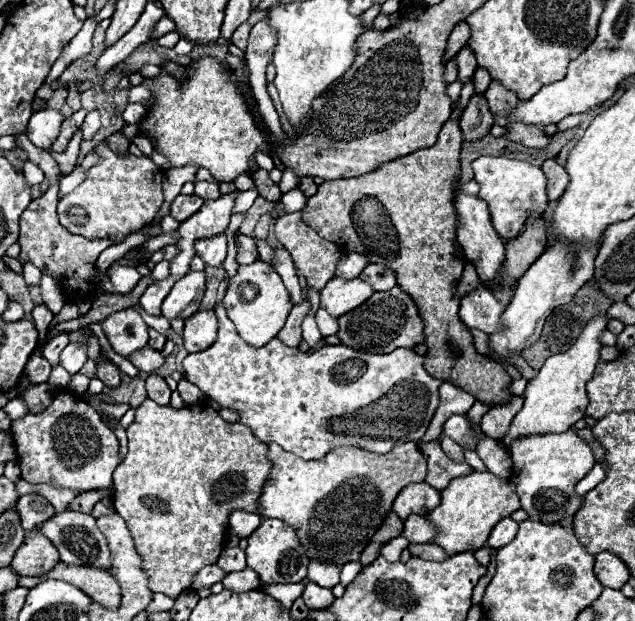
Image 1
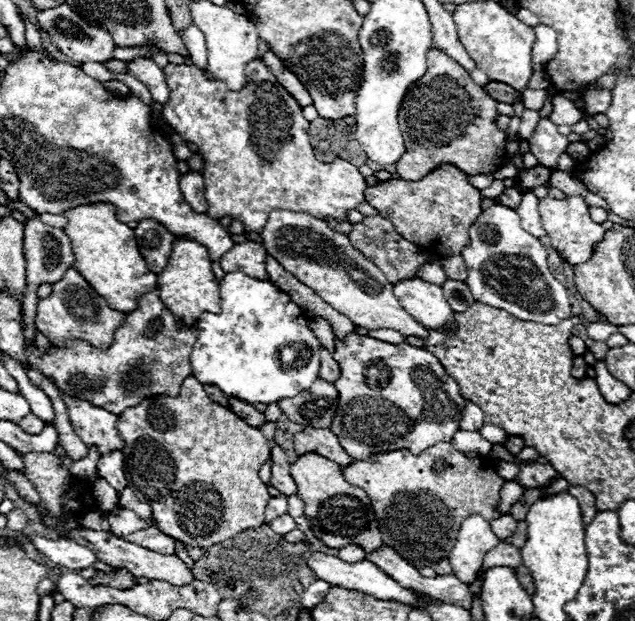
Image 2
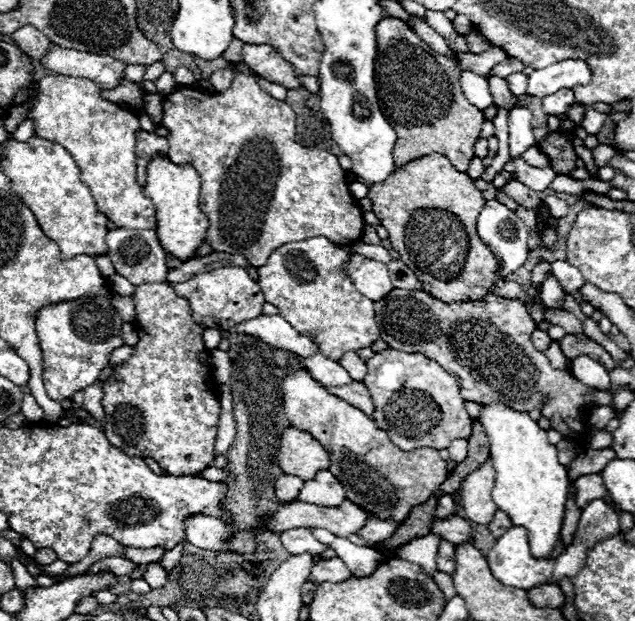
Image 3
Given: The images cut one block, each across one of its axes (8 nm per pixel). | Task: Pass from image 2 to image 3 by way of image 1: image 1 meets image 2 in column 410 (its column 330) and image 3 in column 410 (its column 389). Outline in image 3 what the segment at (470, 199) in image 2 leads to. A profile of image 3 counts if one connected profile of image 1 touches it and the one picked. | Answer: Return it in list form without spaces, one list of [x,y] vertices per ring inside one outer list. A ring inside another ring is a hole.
[[[434,152],[414,162],[408,162],[406,166],[398,168],[392,176],[388,176],[388,180],[372,184],[368,198],[374,204],[372,212],[388,230],[388,238],[394,250],[400,252],[400,260],[406,266],[410,266],[418,278],[422,278],[424,290],[434,298],[444,302],[482,300],[490,292],[494,280],[500,278],[496,274],[494,254],[482,244],[482,240],[476,234],[476,220],[486,200],[482,192],[474,186],[474,180],[468,174],[458,172],[442,154]]]

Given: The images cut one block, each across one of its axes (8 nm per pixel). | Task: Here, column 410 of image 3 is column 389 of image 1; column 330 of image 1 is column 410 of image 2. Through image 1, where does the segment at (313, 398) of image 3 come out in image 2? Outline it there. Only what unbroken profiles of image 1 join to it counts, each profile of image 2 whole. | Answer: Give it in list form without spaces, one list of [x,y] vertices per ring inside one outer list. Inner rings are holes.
[[[440,442],[424,450],[420,456],[414,456],[408,450],[396,450],[376,454],[372,456],[372,460],[352,460],[352,464],[342,466],[342,472],[348,482],[368,492],[378,528],[382,530],[384,544],[396,548],[396,552],[400,552],[400,556],[404,556],[404,560],[408,560],[418,570],[426,566],[432,568],[438,560],[448,558],[448,552],[456,544],[460,524],[472,512],[484,516],[486,520],[494,520],[496,516],[500,516],[498,512],[494,512],[494,506],[500,500],[500,488],[504,480],[496,474],[494,464],[482,456],[470,458],[464,452],[458,452],[448,442]]]

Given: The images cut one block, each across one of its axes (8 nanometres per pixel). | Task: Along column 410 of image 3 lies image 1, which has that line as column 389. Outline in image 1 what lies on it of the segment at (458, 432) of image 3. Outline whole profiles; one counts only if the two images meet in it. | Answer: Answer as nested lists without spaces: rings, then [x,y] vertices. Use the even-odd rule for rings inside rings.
[[[222,304],[216,308],[216,316],[216,342],[204,352],[186,356],[182,362],[186,380],[196,384],[222,408],[238,410],[240,424],[252,428],[258,440],[276,442],[286,452],[292,452],[304,460],[324,458],[328,452],[344,446],[384,454],[390,452],[396,444],[418,442],[438,408],[438,388],[442,380],[432,378],[422,368],[424,356],[414,354],[414,350],[396,348],[390,354],[362,354],[338,344],[312,352],[300,352],[298,348],[284,346],[278,338],[270,340],[262,348],[250,348],[234,332],[234,326],[228,320]]]

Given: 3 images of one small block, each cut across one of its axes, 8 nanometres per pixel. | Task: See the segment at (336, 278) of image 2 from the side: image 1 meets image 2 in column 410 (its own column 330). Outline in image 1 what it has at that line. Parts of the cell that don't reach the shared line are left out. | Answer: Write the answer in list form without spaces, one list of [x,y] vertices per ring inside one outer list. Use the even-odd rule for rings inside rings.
[[[318,310],[318,312],[316,312],[316,324],[318,324],[318,328],[320,328],[322,338],[332,336],[332,334],[338,332],[338,318],[330,316],[326,310]]]

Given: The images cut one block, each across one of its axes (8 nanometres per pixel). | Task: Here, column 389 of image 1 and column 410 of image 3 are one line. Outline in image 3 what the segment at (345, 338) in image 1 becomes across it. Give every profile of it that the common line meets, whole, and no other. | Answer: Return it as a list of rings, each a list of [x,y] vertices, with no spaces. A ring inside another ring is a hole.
[[[392,290],[386,298],[374,302],[376,310],[376,326],[380,328],[380,338],[396,350],[402,352],[424,352],[430,360],[438,360],[446,372],[452,372],[460,386],[460,394],[464,400],[478,404],[508,404],[508,408],[516,408],[518,412],[530,412],[542,406],[542,416],[550,420],[550,428],[558,430],[564,438],[572,438],[578,442],[586,442],[590,436],[588,430],[588,414],[594,404],[586,400],[586,394],[596,392],[596,388],[586,388],[580,384],[576,376],[564,370],[556,370],[550,366],[550,360],[544,352],[536,350],[532,344],[532,332],[536,324],[526,310],[526,306],[518,300],[506,300],[488,294],[486,300],[468,300],[468,302],[442,302],[426,292],[414,290]]]

